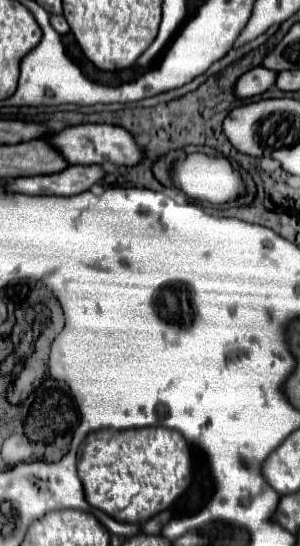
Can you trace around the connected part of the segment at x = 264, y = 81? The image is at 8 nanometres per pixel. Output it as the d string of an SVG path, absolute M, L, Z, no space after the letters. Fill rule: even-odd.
M258 66L258 68L248 70L246 74L242 74L236 80L236 84L234 84L236 86L234 88L236 90L234 96L238 96L238 98L250 98L250 96L266 92L272 84L274 84L274 72Z

